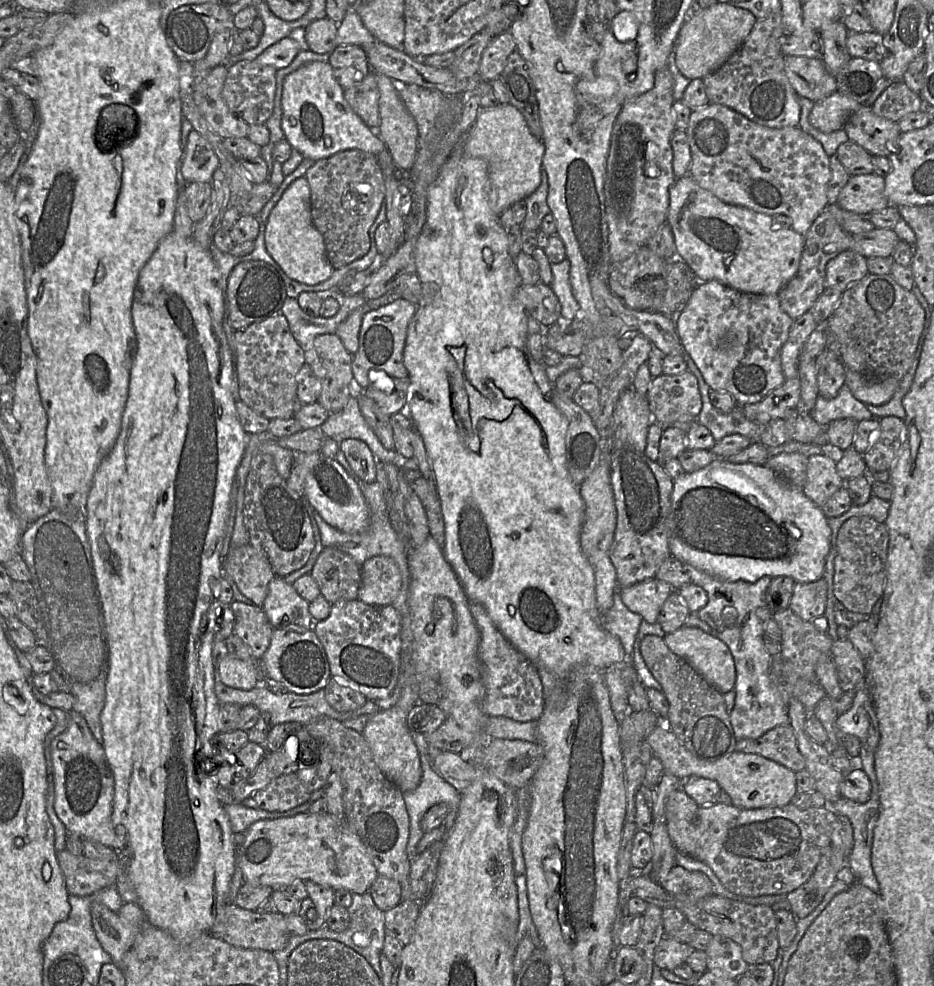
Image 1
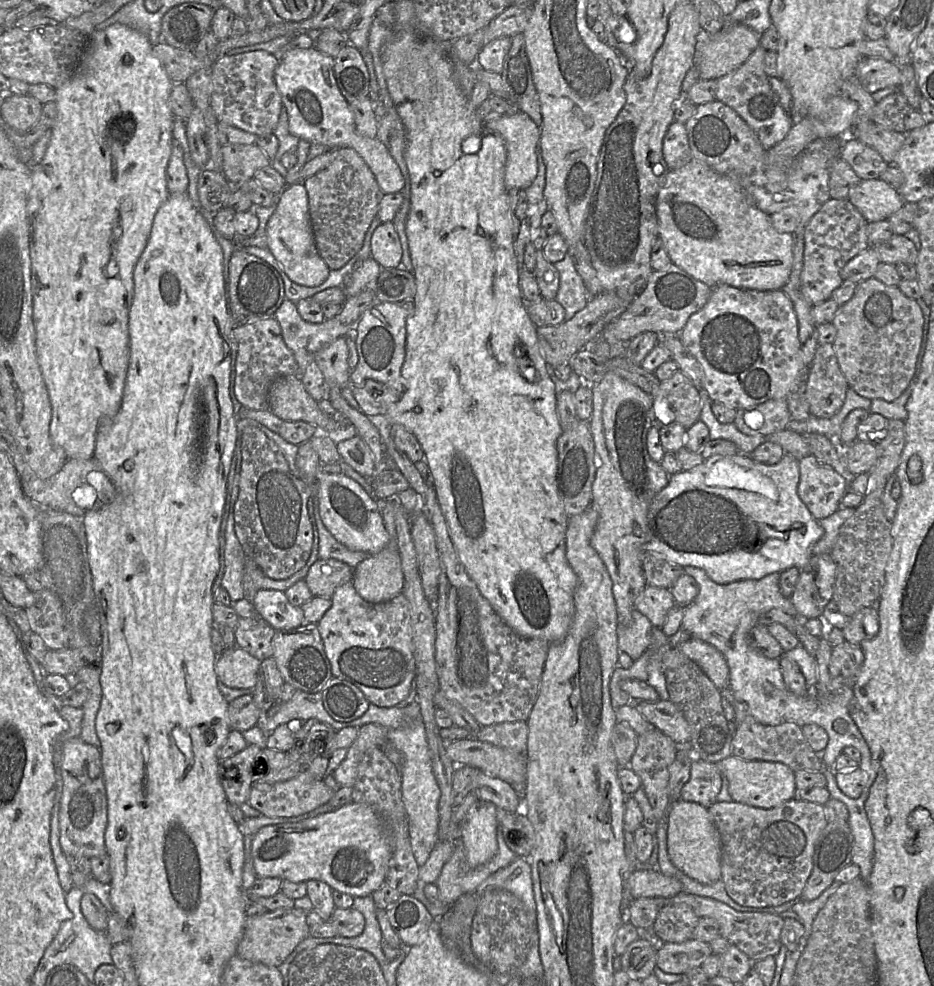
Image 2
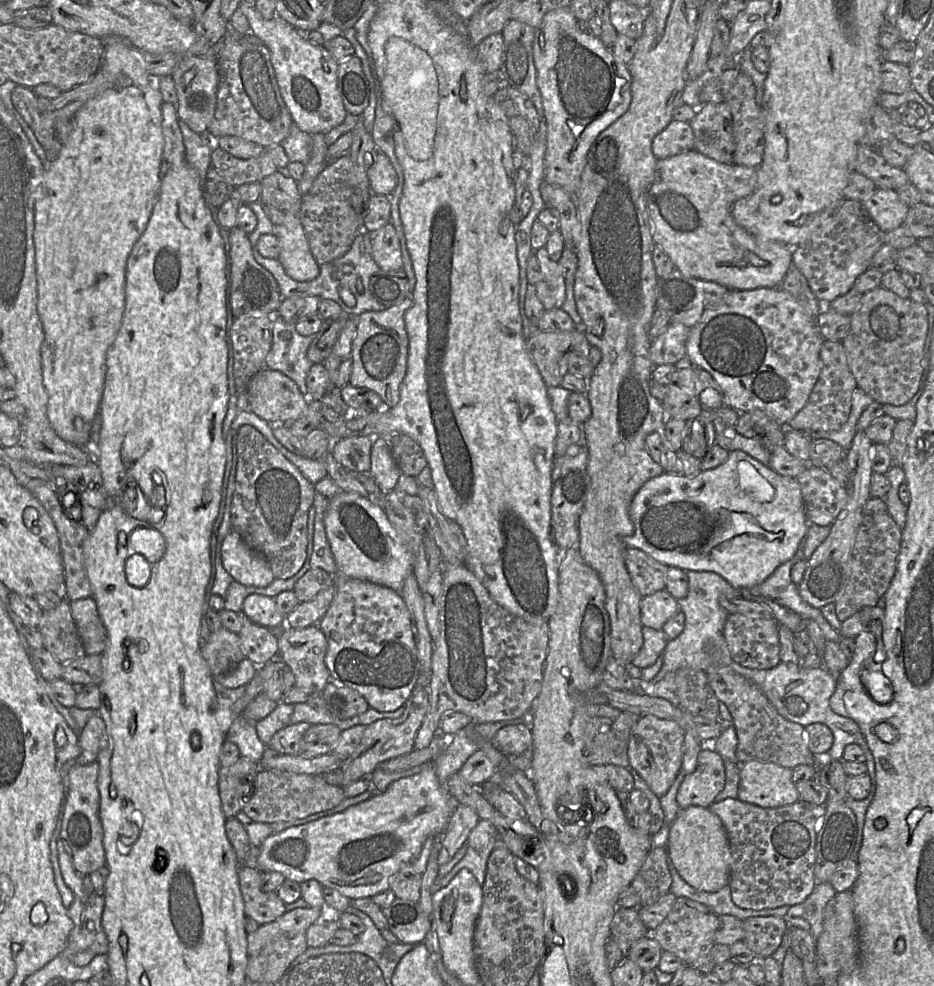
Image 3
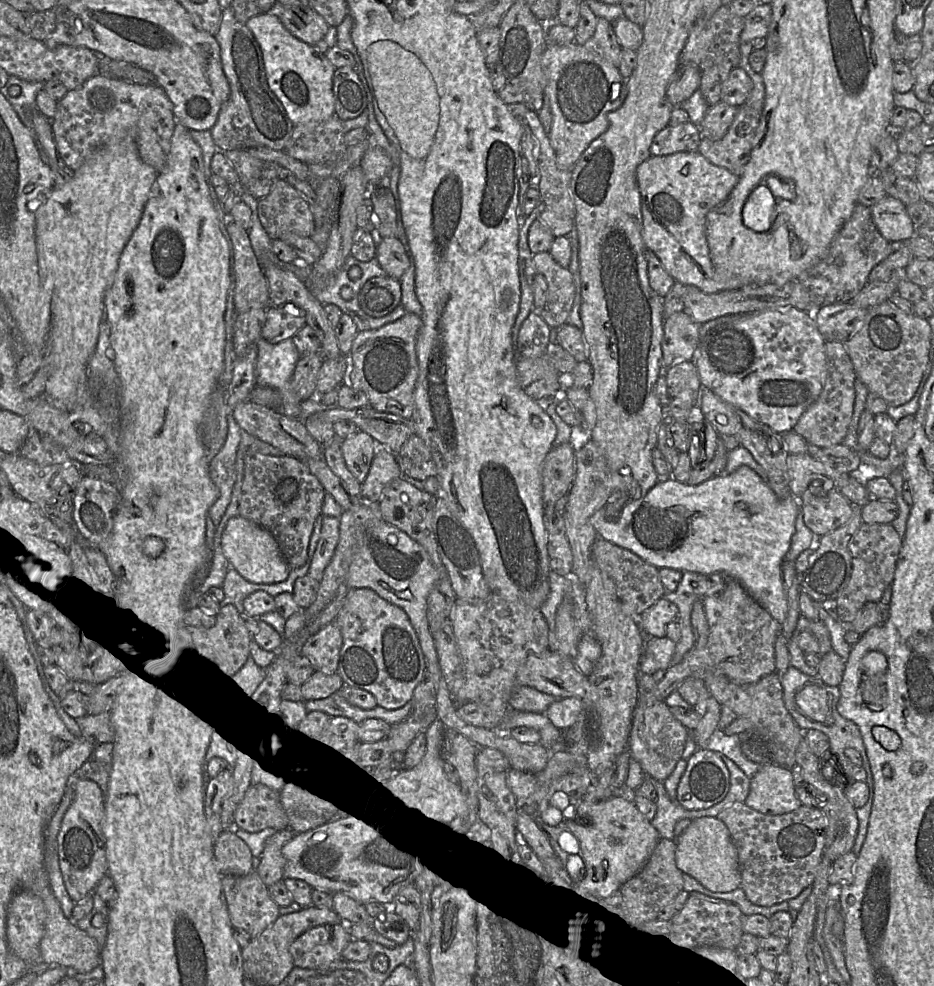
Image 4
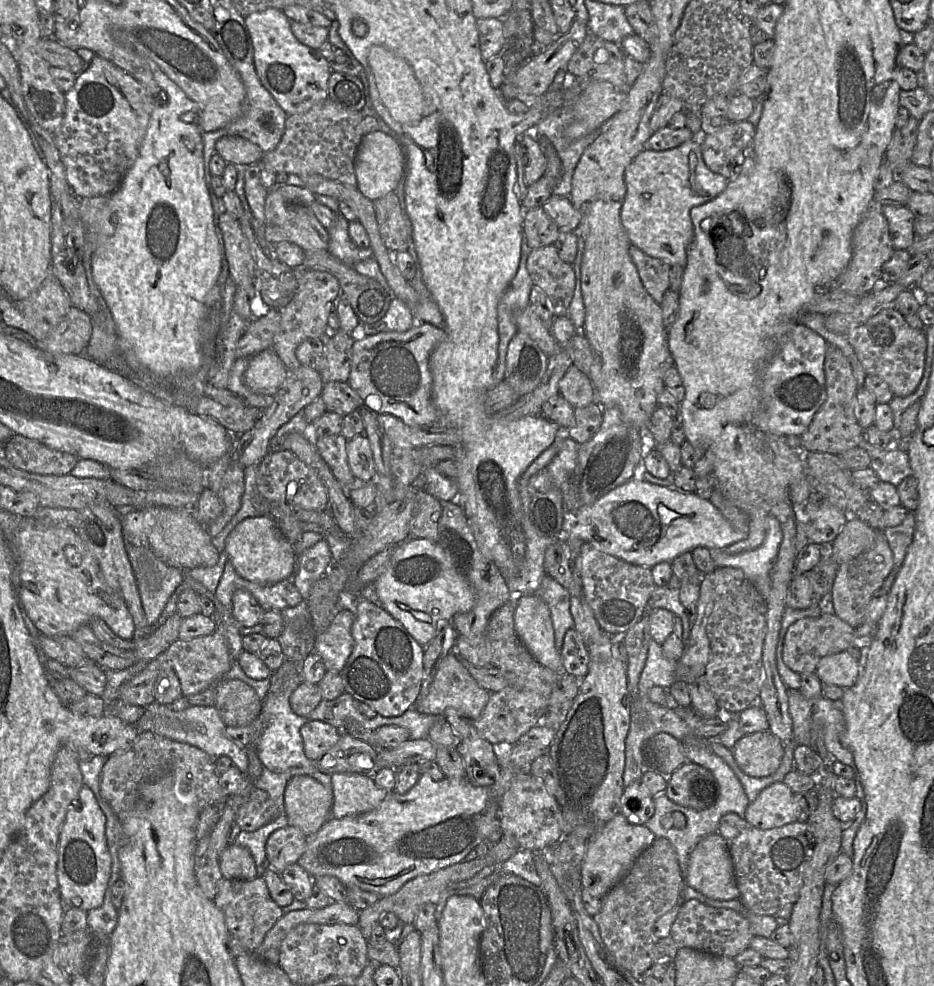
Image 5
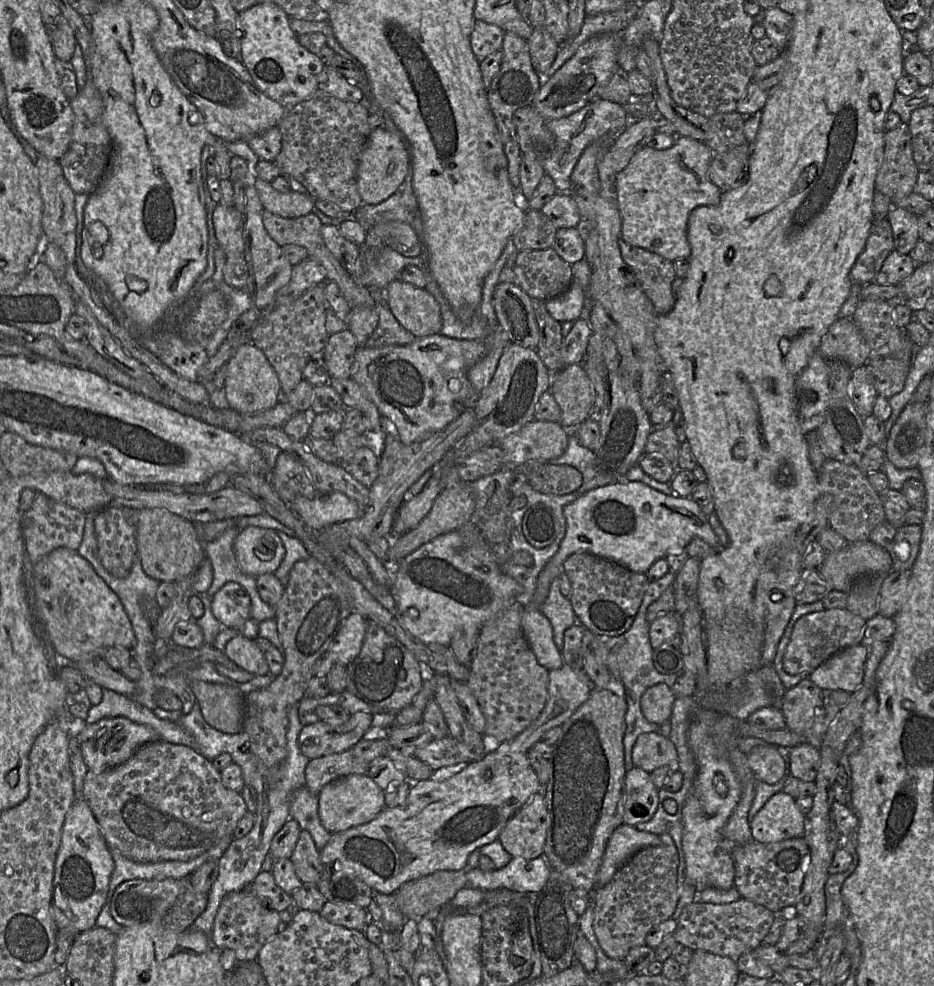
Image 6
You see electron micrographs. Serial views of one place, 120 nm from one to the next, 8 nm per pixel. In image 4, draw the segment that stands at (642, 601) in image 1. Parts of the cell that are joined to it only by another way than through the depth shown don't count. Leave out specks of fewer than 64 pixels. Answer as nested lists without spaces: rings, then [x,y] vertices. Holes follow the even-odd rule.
[[[661,597],[638,617],[638,623],[647,636],[661,638],[666,636],[666,627],[678,618],[677,606]]]

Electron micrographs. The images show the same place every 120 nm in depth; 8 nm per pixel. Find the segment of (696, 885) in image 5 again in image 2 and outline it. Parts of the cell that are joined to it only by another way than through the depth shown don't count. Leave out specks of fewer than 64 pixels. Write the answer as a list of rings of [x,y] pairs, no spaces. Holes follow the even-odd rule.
[[[681,799],[672,801],[667,813],[668,854],[677,869],[702,884],[712,884],[721,878],[721,840],[708,808]]]

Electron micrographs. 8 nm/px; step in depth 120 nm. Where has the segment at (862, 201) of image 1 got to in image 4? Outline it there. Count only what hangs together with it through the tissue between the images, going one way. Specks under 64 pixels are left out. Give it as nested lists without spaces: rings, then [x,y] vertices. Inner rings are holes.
[[[887,195],[870,208],[874,224],[888,242],[907,241],[916,234],[906,205],[899,199]]]

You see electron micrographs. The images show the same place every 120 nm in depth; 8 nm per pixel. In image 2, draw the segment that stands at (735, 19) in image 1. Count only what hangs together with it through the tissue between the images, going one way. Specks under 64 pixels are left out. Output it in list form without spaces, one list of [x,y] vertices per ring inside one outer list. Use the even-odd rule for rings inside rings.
[[[742,23],[726,24],[714,34],[701,29],[694,55],[700,79],[718,79],[740,67],[760,45],[760,36]]]

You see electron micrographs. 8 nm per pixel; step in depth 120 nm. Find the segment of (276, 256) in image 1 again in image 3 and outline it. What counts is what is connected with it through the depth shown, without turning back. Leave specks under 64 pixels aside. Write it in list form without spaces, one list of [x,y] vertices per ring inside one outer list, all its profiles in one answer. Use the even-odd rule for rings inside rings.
[[[283,213],[283,223],[273,225],[273,234],[280,244],[278,260],[292,279],[299,282],[311,281],[319,275],[320,267],[311,254],[300,214]]]

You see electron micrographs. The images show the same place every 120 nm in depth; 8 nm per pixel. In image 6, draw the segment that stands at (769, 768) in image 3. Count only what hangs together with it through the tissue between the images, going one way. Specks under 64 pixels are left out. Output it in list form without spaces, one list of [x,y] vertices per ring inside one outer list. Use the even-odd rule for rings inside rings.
[[[780,791],[774,794],[750,821],[753,840],[760,843],[777,843],[804,834],[805,815],[799,810],[795,799]]]

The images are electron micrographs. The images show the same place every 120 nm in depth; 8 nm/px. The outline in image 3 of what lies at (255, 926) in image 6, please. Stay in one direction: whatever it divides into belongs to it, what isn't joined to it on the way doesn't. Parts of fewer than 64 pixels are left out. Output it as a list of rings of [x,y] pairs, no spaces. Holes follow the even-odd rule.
[[[239,866],[238,878],[246,917],[254,919],[261,926],[287,912],[286,904],[276,892],[262,890],[262,872],[258,868]]]

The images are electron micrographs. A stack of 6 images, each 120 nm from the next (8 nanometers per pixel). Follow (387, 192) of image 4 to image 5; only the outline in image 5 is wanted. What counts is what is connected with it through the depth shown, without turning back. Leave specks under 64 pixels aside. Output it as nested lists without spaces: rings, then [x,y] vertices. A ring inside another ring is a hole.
[[[390,192],[373,201],[373,205],[380,236],[388,250],[408,251],[412,227],[396,194]]]

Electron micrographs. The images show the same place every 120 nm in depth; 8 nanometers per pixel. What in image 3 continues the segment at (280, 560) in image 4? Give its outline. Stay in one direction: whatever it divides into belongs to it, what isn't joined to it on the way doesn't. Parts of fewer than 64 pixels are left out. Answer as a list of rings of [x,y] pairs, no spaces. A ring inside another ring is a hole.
[[[237,531],[226,535],[221,550],[223,566],[235,581],[262,588],[275,580],[266,559],[250,548]]]

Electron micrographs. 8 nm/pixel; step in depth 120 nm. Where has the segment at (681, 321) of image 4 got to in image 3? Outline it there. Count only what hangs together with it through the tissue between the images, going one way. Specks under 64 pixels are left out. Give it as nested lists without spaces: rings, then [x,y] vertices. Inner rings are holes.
[[[671,324],[669,328],[652,341],[650,358],[654,366],[672,364],[675,366],[688,363],[686,341],[690,328],[683,324]]]

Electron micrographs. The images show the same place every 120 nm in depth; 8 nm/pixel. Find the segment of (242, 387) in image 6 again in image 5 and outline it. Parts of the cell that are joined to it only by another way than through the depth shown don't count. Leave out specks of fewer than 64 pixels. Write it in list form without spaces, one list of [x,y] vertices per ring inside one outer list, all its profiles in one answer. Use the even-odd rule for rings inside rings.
[[[268,348],[249,358],[244,383],[254,393],[274,396],[289,374],[278,355]]]

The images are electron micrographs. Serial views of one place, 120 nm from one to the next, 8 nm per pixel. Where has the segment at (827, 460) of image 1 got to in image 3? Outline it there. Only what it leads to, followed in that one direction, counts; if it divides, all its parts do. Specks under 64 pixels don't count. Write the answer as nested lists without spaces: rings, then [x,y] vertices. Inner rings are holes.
[[[809,465],[797,478],[809,523],[832,525],[848,500],[846,487],[825,469]]]

